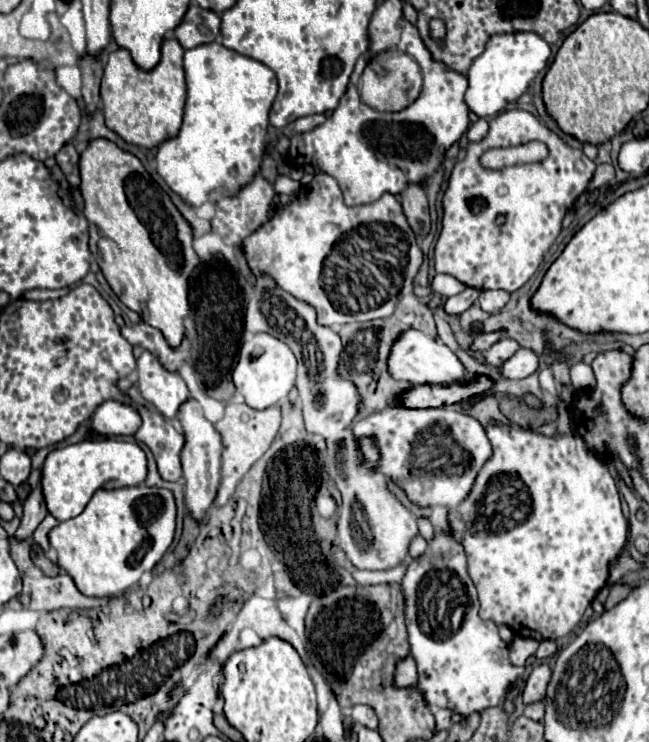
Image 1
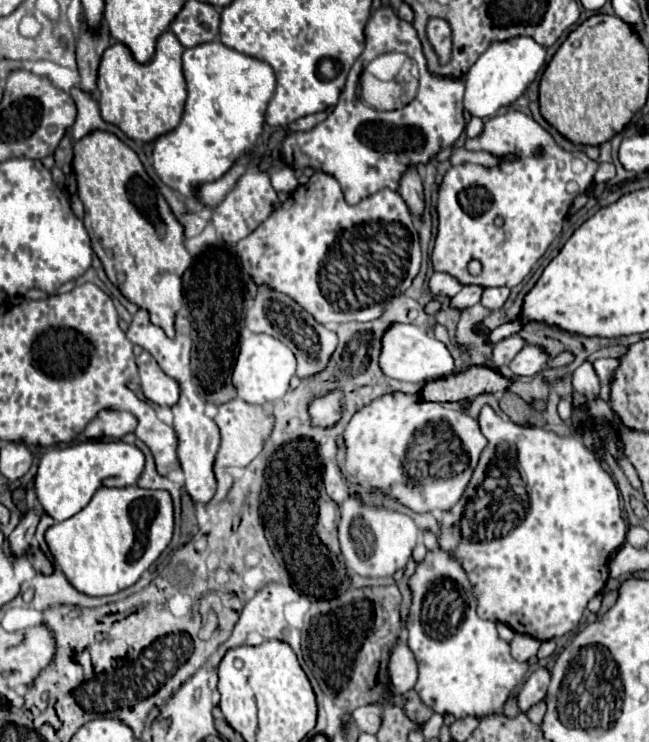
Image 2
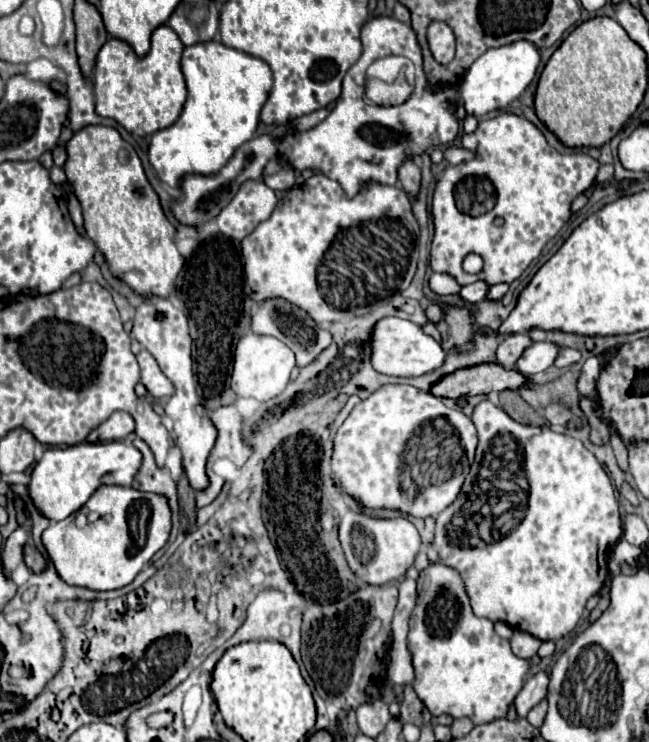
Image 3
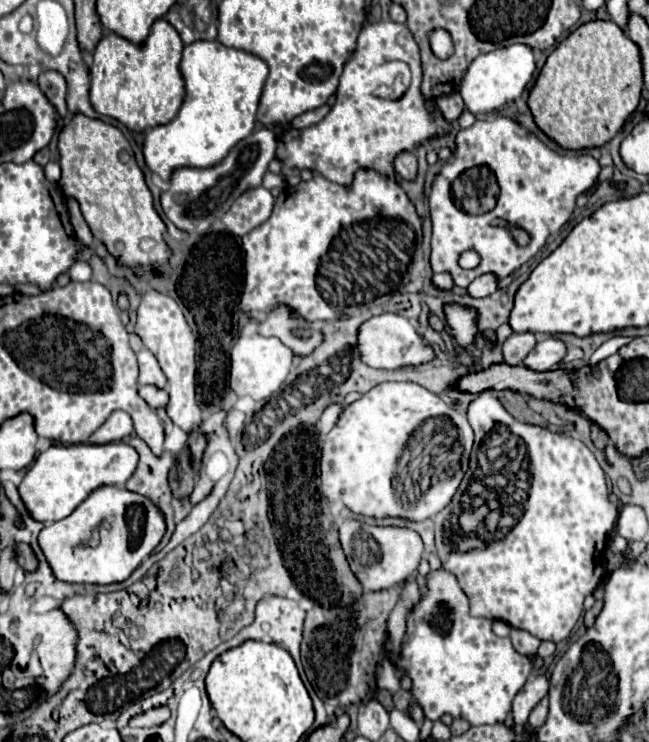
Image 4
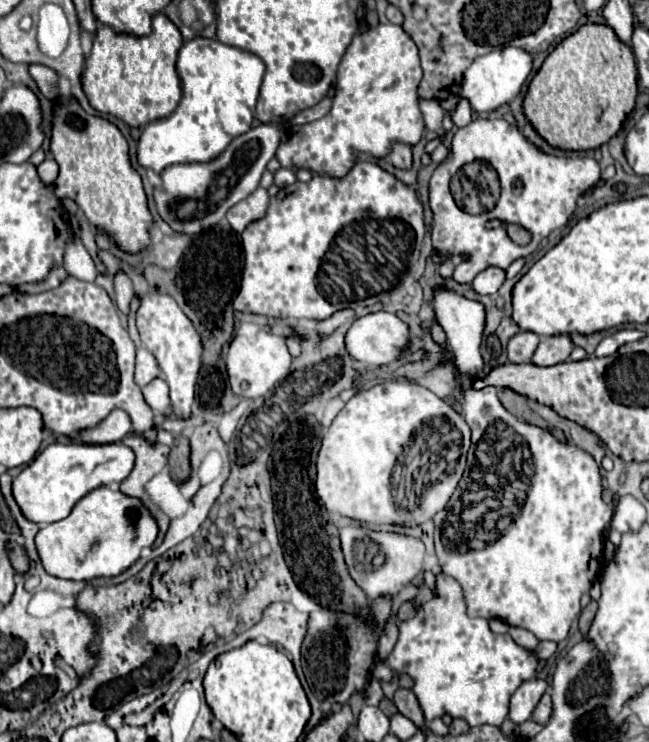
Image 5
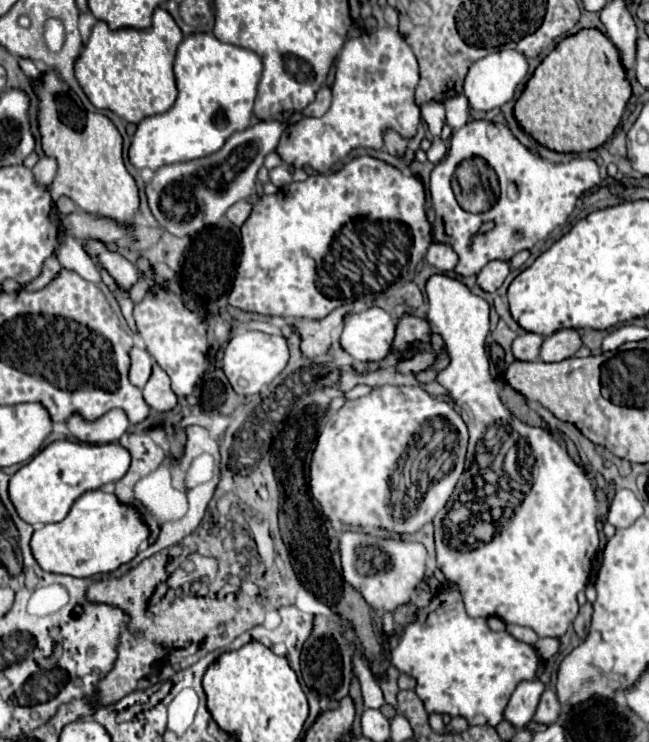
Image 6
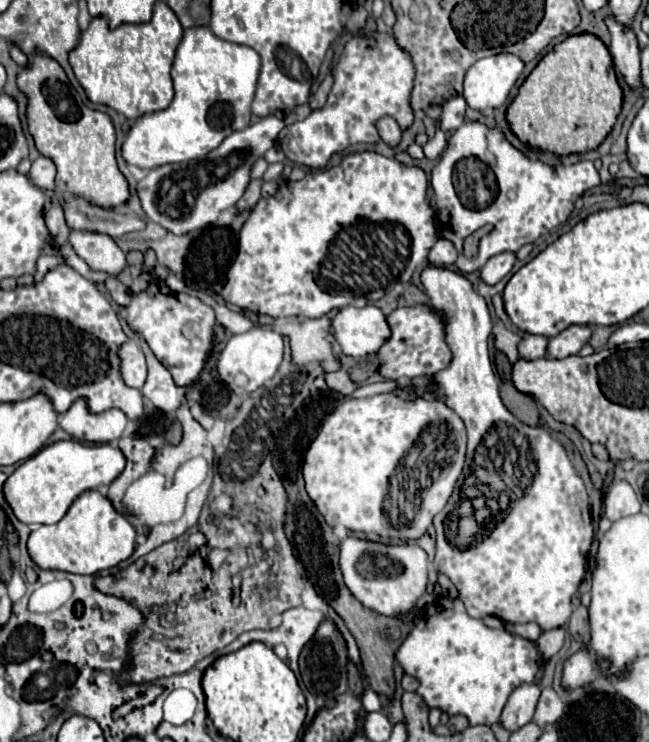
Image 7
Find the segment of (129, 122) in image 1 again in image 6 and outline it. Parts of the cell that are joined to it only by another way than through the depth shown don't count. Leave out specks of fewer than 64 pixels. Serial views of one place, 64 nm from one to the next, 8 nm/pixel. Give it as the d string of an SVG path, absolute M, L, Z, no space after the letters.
M162 6L154 10L152 26L146 30L110 30L106 22L96 22L92 26L88 42L74 62L76 80L96 108L112 110L124 120L138 124L142 118L162 114L174 104L178 90L172 62L182 40L182 30Z

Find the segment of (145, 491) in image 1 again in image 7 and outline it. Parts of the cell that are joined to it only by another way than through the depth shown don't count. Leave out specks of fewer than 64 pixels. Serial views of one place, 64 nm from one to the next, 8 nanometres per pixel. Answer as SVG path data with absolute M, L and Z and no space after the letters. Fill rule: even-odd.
M98 490L80 494L66 516L50 526L40 526L28 538L28 554L42 570L64 570L72 574L96 574L112 568L132 556L136 548L136 530ZM114 522L114 526L112 526Z

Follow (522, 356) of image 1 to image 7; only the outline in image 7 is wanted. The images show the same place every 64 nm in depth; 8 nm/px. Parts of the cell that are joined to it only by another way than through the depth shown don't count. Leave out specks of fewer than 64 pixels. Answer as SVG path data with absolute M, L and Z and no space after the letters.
M574 324L574 326L566 328L564 332L560 332L558 336L550 338L548 356L550 356L550 358L566 358L566 356L578 354L580 348L582 348L584 344L588 344L590 336L592 336L592 328L590 328L590 326Z

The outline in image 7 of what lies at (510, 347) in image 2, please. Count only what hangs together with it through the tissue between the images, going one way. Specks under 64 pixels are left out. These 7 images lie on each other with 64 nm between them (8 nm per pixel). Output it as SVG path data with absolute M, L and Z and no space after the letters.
M524 336L518 352L526 360L544 358L548 354L548 338L546 336Z

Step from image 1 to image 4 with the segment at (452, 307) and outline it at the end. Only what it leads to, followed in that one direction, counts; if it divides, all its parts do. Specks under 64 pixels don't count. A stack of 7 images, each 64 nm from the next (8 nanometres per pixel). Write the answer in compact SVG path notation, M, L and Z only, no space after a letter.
M484 274L484 276L478 276L470 286L468 286L468 294L474 296L474 298L484 298L484 296L490 296L498 290L498 276L492 276L492 274Z

